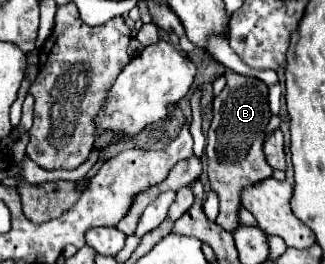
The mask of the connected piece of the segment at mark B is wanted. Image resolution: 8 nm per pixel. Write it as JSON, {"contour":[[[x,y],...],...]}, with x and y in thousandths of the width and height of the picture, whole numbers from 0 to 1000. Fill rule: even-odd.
{"contour":[[[695,261],[695,330],[677,360],[658,367],[658,451],[640,489],[634,534],[634,655],[652,716],[677,754],[677,814],[665,845],[695,875],[720,875],[732,860],[732,784],[738,784],[738,723],[757,701],[794,693],[837,663],[837,633],[818,617],[806,580],[812,489],[831,458],[825,413],[825,322],[800,299],[738,284],[714,261]]]}

